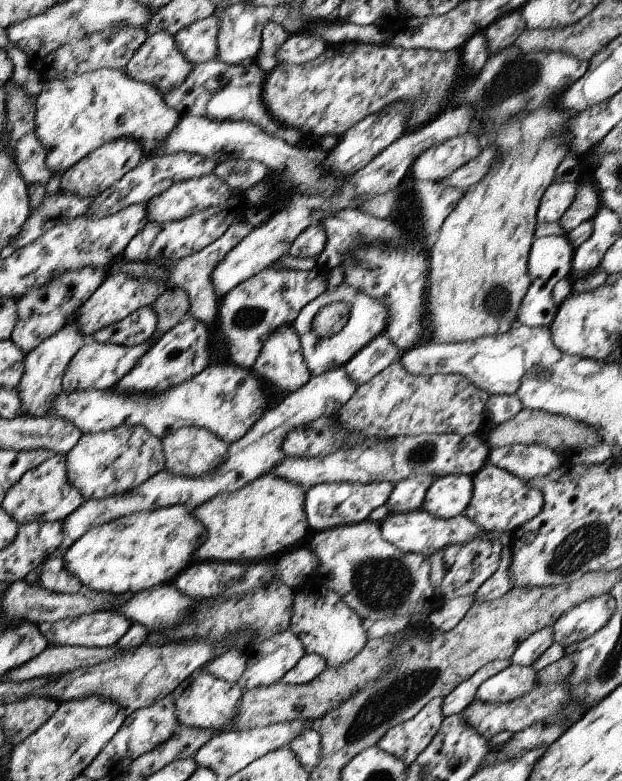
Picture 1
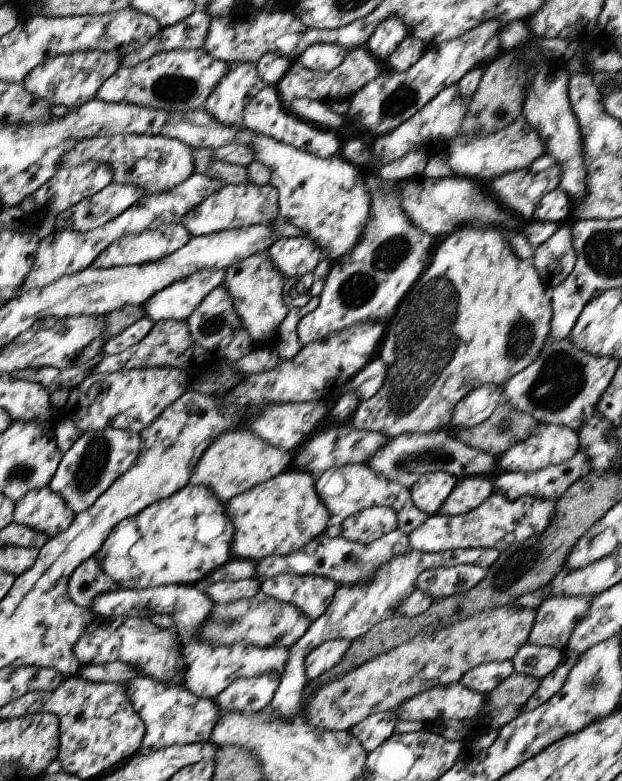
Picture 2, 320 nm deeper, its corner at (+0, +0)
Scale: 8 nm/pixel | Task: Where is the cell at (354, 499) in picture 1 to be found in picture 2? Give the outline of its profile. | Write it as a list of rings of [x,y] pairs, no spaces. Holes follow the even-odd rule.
[[[367,463],[346,464],[325,470],[315,480],[315,490],[329,511],[328,526],[340,526],[344,518],[363,509],[389,507],[395,513],[396,529],[408,535],[429,517],[412,503],[409,488],[378,475]]]

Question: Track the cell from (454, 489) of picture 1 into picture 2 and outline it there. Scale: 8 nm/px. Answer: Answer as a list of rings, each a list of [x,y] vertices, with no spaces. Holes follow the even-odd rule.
[[[445,471],[422,474],[409,488],[412,503],[429,516],[434,515],[457,481]]]

